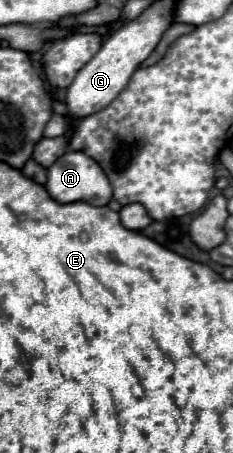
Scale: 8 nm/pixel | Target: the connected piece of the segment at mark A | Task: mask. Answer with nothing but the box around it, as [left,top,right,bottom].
[46,150,112,206]

